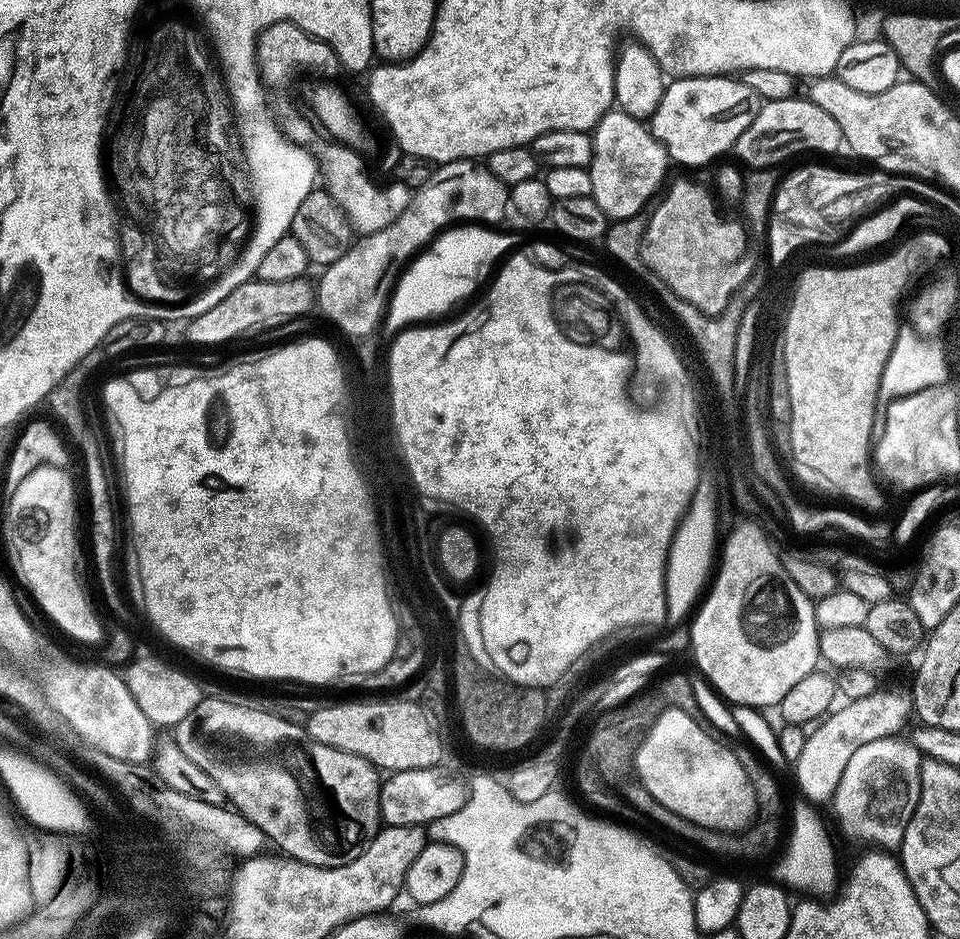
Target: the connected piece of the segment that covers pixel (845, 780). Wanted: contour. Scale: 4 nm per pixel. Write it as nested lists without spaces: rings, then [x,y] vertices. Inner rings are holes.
[[[911,739],[900,744],[866,742],[850,755],[834,795],[836,816],[848,836],[873,844],[876,850],[899,849],[906,826],[918,806],[920,797],[920,761],[922,753]]]

